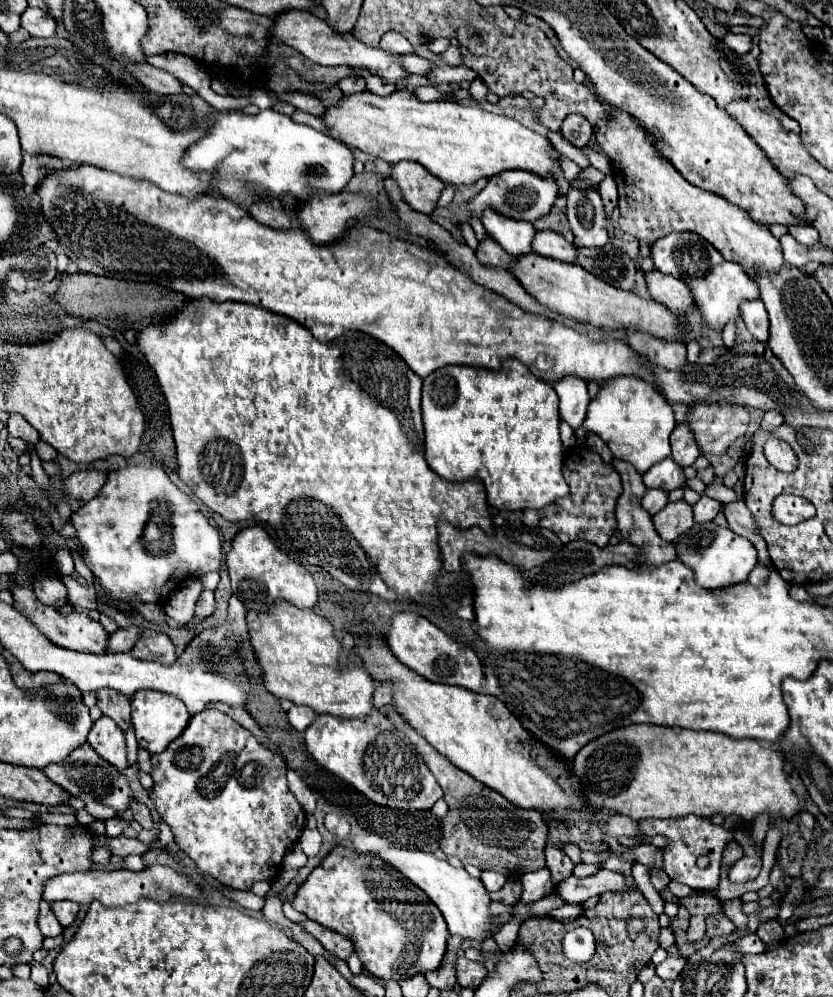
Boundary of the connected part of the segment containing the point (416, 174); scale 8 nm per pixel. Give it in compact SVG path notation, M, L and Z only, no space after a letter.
M403 161L393 165L391 177L399 183L403 199L419 213L433 213L445 183L439 177L433 177L423 165L413 161Z

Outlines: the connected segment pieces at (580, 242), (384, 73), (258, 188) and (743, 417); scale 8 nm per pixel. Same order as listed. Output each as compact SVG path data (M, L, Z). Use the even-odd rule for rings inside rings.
M571 189L567 193L567 219L577 247L603 247L609 241L609 221L595 189Z
M293 9L293 13L281 13L281 17L275 17L275 25L269 31L269 35L275 41L283 41L285 45L297 49L299 53L303 53L307 59L311 59L313 63L319 65L347 65L347 67L363 67L371 73L377 73L385 83L397 83L399 79L409 77L409 73L397 63L397 55L393 53L385 53L379 47L369 47L363 45L361 41L357 41L351 33L335 33L331 27L327 27L325 21L317 19L311 13L297 13Z
M273 109L257 115L241 111L219 111L209 133L189 147L183 165L193 171L213 173L213 191L235 203L251 205L259 199L279 199L293 195L307 199L309 189L341 193L353 177L353 151L313 127L299 125L291 117Z
M695 403L689 407L689 425L701 453L721 455L735 439L745 437L749 411L733 403Z

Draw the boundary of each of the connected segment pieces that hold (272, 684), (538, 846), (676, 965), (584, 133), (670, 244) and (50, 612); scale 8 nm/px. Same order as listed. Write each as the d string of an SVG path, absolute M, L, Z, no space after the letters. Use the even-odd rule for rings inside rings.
M277 601L265 613L247 613L249 641L257 655L261 677L269 693L279 699L289 699L295 705L307 705L315 713L329 713L341 717L367 717L373 711L373 679L353 655L345 667L337 665L341 643L333 635L327 619L313 611L297 609L287 601Z
M393 707L389 711L389 719L397 729L401 729L401 733L407 735L415 749L425 757L425 763L435 773L437 783L445 791L449 813L443 819L443 837L439 841L439 847L445 855L455 855L463 863L471 863L483 871L489 869L503 875L525 875L541 869L541 863L545 861L543 847L547 841L549 827L539 811L521 809L509 803L497 791L487 789L469 773L457 769L449 759L445 759L437 749L433 749Z
M667 957L663 963L657 965L657 975L661 979L675 981L685 965L687 965L687 959L683 959L683 957Z
M569 115L561 125L561 135L575 147L587 147L593 137L593 127L583 115Z
M669 233L657 239L651 245L651 259L657 271L669 273L693 289L693 297L709 329L721 331L729 321L739 321L741 301L759 297L757 283L741 269L741 265L725 261L721 253L709 241L697 237L697 233Z
M11 587L11 593L13 593L13 599L15 599L15 607L25 613L25 617L29 617L55 645L59 647L65 647L65 649L71 649L71 651L81 651L81 653L105 653L107 651L107 641L109 641L109 633L103 629L103 625L99 621L93 621L89 619L89 615L85 613L69 613L69 615L61 615L57 613L53 607L47 607L43 605L33 589L27 589L27 587Z

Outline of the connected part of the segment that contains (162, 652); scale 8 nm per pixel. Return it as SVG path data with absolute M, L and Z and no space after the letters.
M145 631L133 647L131 655L143 661L159 661L161 665L171 665L177 659L175 645L171 643L171 639L165 633L157 631Z

